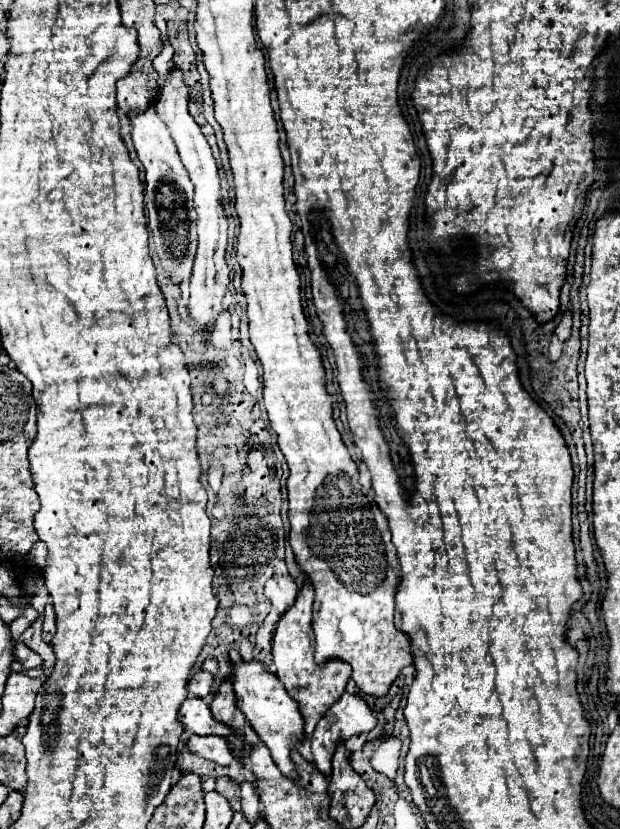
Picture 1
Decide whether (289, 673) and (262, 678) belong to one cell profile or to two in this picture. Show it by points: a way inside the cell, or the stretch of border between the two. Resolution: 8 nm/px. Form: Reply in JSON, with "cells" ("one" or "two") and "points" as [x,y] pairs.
{"cells":"two","points":[[275,674],[288,691],[288,694],[298,703],[300,714],[304,719],[303,735],[306,738]]}

